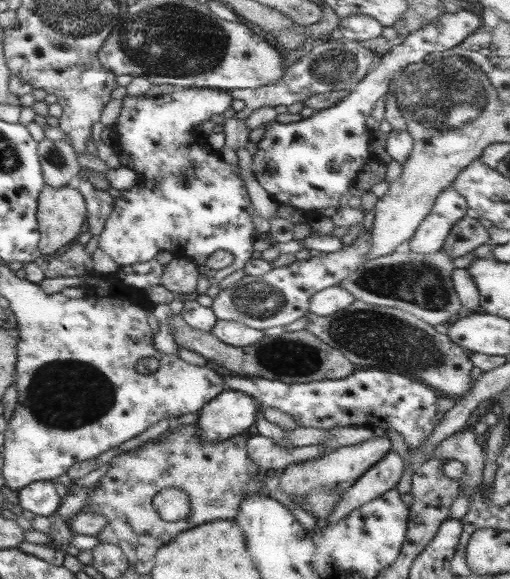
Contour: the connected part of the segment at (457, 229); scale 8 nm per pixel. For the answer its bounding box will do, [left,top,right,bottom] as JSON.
[440,214,491,258]

